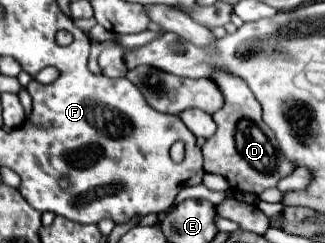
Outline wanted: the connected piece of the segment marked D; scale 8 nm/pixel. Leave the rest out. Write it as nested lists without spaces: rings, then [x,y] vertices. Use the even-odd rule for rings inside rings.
[[[219,71],[213,75],[225,95],[225,107],[213,115],[219,125],[215,135],[203,145],[205,171],[223,175],[233,191],[261,195],[265,189],[277,187],[277,183],[295,171],[295,163],[289,161],[277,145],[275,133],[261,119],[261,105],[243,79]]]

